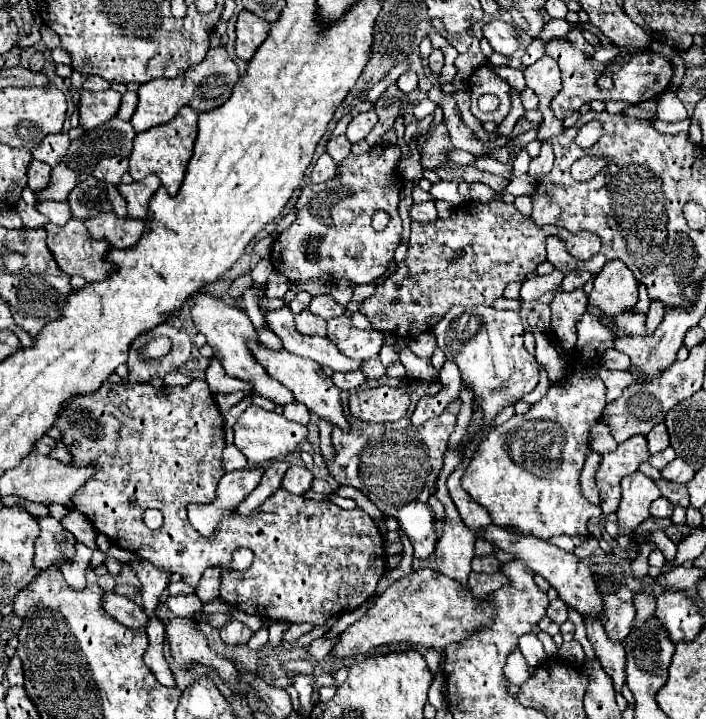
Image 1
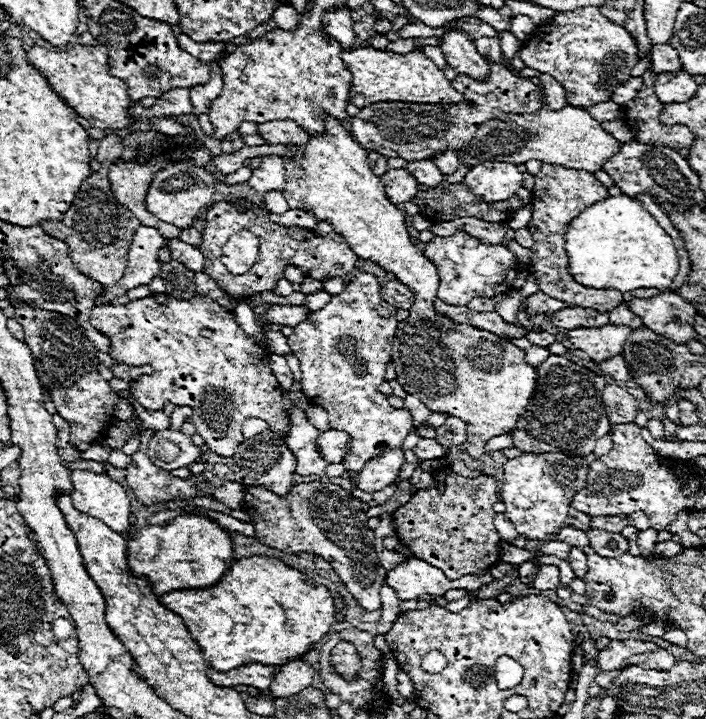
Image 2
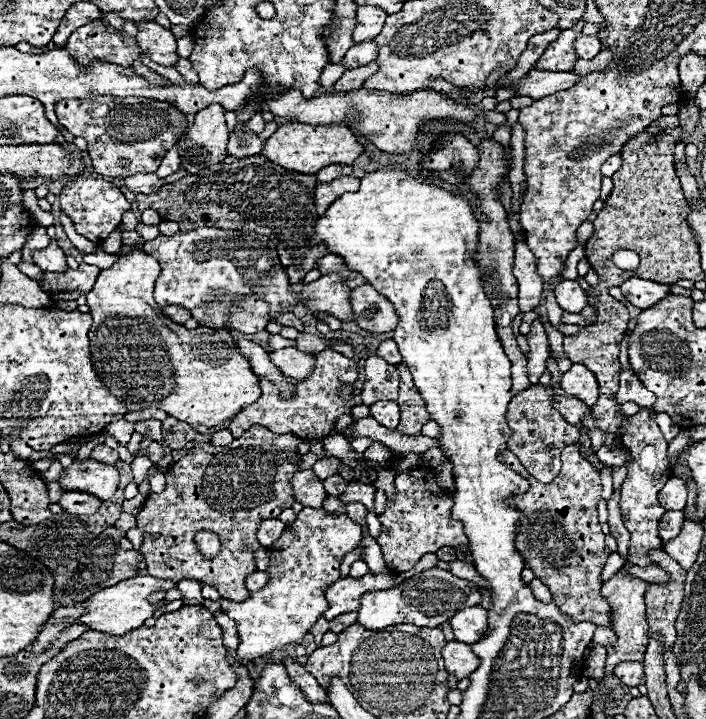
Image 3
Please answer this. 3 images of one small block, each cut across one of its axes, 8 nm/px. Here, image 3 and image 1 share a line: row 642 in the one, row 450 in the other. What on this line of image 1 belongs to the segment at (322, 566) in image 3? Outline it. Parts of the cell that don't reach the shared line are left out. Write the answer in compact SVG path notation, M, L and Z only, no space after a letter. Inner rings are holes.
M250 404L238 418L238 422L234 424L234 444L236 448L246 456L250 466L268 462L272 458L282 458L290 452L294 452L304 440L306 440L306 426L296 424L286 420L282 414L276 412L266 412L260 406Z

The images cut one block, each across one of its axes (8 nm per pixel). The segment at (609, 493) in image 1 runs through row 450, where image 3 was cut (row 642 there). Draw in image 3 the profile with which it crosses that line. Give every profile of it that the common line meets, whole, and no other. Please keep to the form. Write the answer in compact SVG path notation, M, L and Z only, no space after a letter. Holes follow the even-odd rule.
M614 574L604 586L602 586L602 596L610 604L610 628L616 632L616 642L608 644L608 658L606 658L606 674L614 670L620 662L642 662L644 652L648 646L648 624L644 618L644 590L646 582L638 578L628 578L626 574Z

